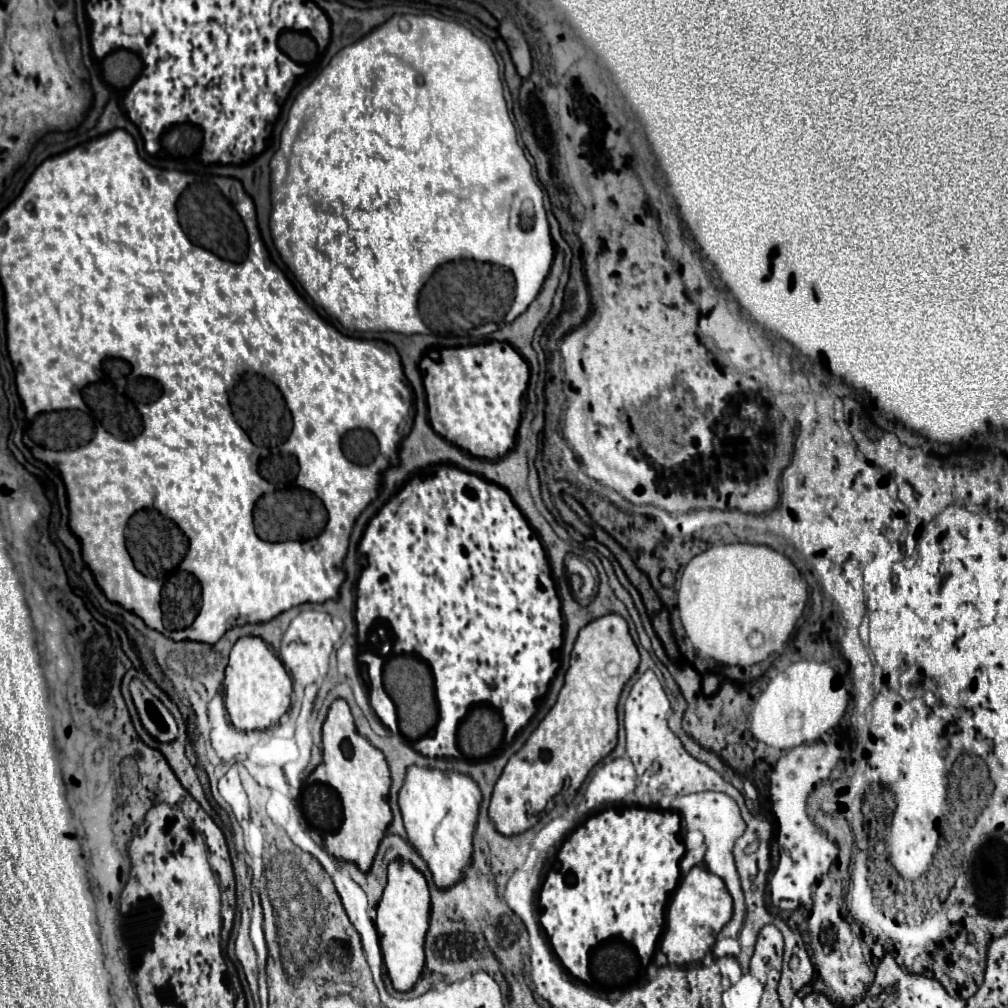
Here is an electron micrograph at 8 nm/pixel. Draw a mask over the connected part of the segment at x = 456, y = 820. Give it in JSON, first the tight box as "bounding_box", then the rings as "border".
{"bounding_box":[398,766,482,888],"border":[[[410,766],[406,770],[404,784],[398,792],[404,828],[408,832],[408,842],[428,864],[438,888],[450,888],[456,884],[456,880],[460,880],[464,870],[470,866],[472,836],[476,830],[480,800],[482,794],[478,784],[466,774],[420,766]]]}

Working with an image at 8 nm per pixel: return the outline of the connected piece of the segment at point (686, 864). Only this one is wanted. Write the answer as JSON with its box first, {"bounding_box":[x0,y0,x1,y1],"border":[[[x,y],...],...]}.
{"bounding_box":[680,844,706,874],"border":[[[702,844],[702,848],[688,850],[688,852],[684,854],[684,858],[682,858],[682,862],[680,862],[680,870],[682,870],[682,874],[686,874],[686,872],[688,872],[692,866],[698,866],[698,864],[702,864],[704,850],[706,850],[706,846]]]}

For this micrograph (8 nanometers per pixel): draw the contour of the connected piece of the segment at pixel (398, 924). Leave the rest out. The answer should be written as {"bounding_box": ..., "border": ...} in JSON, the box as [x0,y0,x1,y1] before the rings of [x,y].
{"bounding_box":[376,860,430,992],"border":[[[408,860],[390,862],[388,884],[376,910],[376,930],[392,986],[406,992],[416,984],[424,970],[424,936],[430,920],[430,894],[426,878]]]}

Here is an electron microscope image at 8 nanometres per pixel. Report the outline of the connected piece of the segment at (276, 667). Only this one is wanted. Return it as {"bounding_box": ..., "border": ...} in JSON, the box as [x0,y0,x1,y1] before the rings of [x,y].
{"bounding_box":[224,636,292,730],"border":[[[258,636],[238,638],[224,670],[224,704],[230,722],[238,730],[264,730],[274,726],[290,708],[290,696],[292,680],[270,646]]]}

